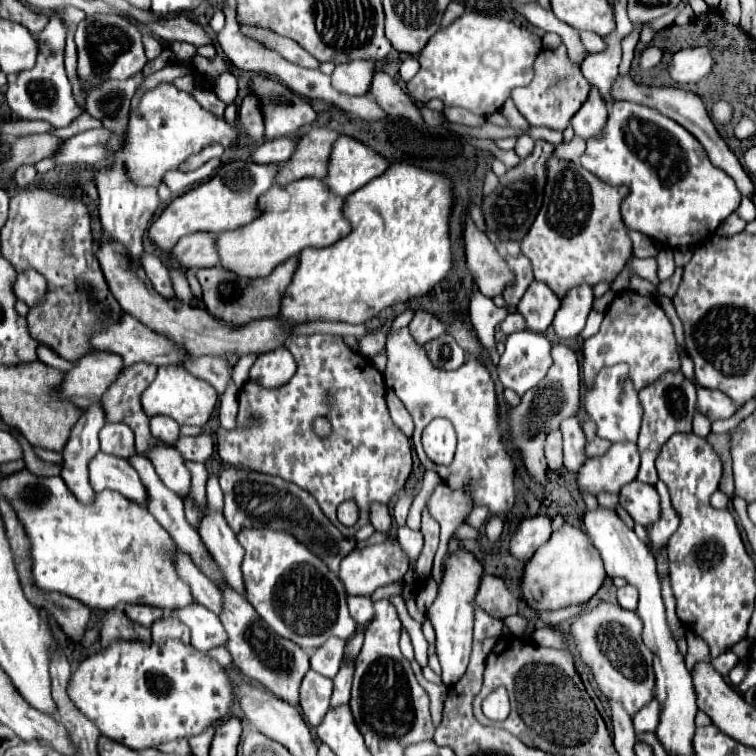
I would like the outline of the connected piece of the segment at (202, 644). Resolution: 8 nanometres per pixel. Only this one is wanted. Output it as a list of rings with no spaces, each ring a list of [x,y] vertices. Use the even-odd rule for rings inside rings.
[[[190,604],[186,608],[176,608],[170,610],[168,616],[180,620],[182,624],[186,624],[192,632],[192,646],[196,650],[210,650],[210,648],[218,648],[226,644],[226,632],[224,626],[220,622],[218,616],[214,616],[214,612],[210,612],[208,608],[202,608],[200,604]]]

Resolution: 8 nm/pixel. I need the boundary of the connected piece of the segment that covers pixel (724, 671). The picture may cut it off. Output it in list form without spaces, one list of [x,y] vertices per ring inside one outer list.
[[[724,652],[724,654],[720,654],[720,656],[716,656],[716,658],[712,658],[710,660],[710,664],[714,666],[714,670],[716,672],[720,672],[722,676],[728,676],[728,672],[738,664],[738,658],[736,658],[736,654],[734,652]]]

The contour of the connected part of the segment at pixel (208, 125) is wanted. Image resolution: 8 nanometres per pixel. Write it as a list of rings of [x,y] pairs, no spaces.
[[[160,82],[152,90],[144,90],[140,94],[138,106],[132,110],[126,140],[120,148],[126,174],[132,184],[144,188],[158,188],[164,174],[170,170],[178,170],[180,164],[198,154],[208,144],[222,144],[224,148],[238,138],[238,128],[230,126],[224,118],[216,118],[206,112],[196,100],[194,94],[186,90],[178,90],[170,82]]]

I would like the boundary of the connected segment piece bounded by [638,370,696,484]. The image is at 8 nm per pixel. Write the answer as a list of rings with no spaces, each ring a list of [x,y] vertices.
[[[664,372],[654,384],[648,384],[640,390],[640,402],[644,408],[642,418],[642,430],[638,436],[638,448],[642,466],[638,472],[638,480],[646,484],[656,484],[658,474],[654,468],[654,460],[660,452],[660,448],[666,444],[666,440],[676,432],[692,432],[692,416],[696,412],[696,384],[690,378],[684,378],[684,374],[678,372]]]

